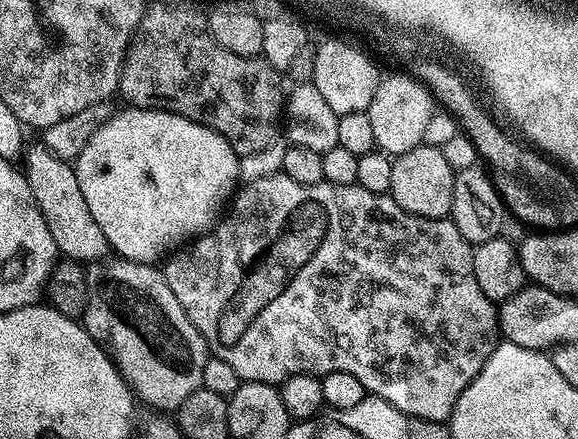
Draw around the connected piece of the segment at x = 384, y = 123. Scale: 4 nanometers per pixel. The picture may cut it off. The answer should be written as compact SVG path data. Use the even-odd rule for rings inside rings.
M409 73L385 75L371 97L367 114L371 117L371 129L375 132L376 150L384 151L390 157L411 153L411 149L424 144L426 126L435 112L435 100L419 80Z

